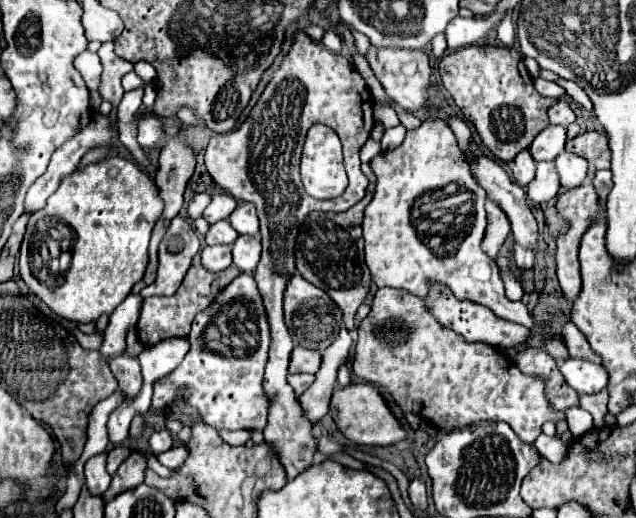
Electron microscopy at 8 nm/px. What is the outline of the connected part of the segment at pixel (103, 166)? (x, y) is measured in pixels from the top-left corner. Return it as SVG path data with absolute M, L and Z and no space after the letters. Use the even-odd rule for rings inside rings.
M107 157L99 163L75 169L61 179L59 189L49 197L49 203L31 215L20 247L20 275L29 289L59 317L89 323L99 319L101 313L113 313L145 273L149 239L161 211L163 199L159 197L155 181L127 159ZM46 217L57 217L77 233L71 267L63 275L63 283L55 289L41 285L30 267L30 238L38 221Z

